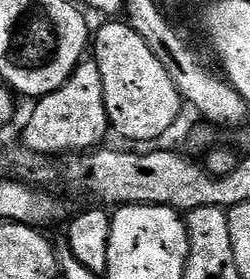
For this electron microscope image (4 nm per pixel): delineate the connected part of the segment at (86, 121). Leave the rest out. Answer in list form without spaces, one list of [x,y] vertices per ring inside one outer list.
[[[84,58],[65,86],[53,90],[53,94],[40,96],[34,101],[35,109],[23,128],[22,147],[46,158],[59,158],[64,154],[92,151],[109,136],[105,90],[101,82],[101,70],[94,58]]]

